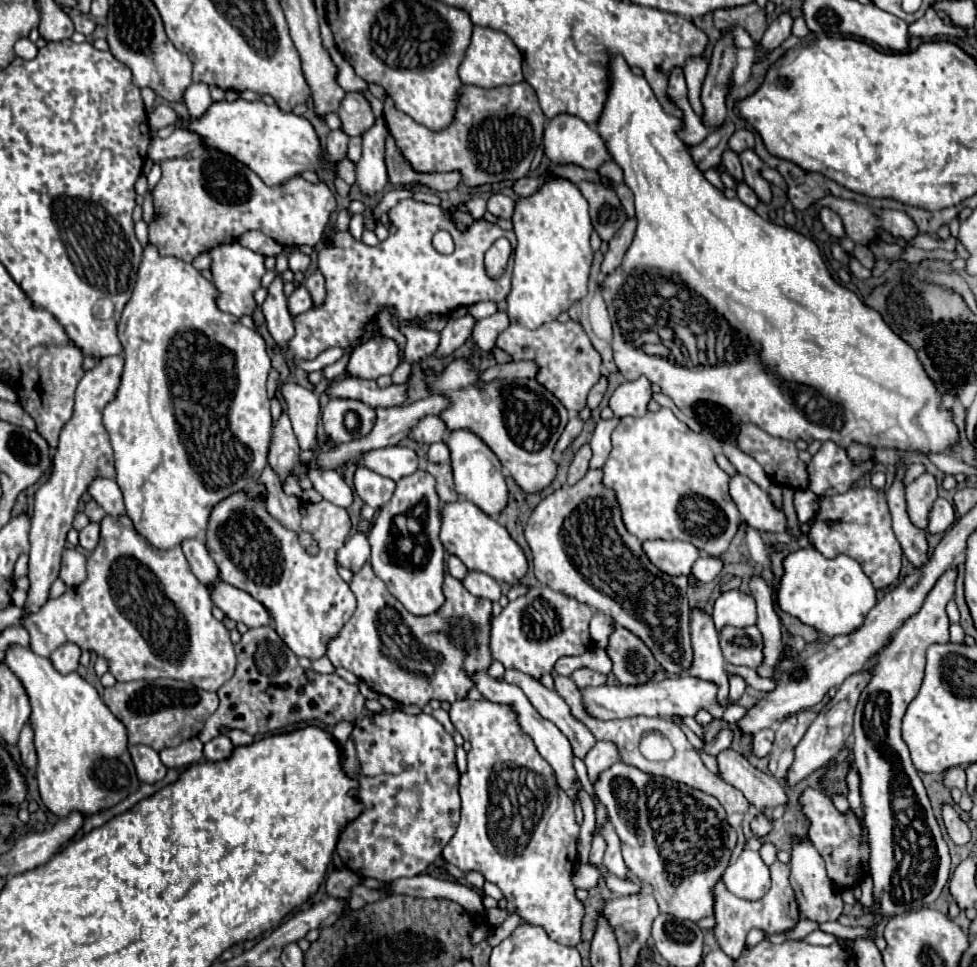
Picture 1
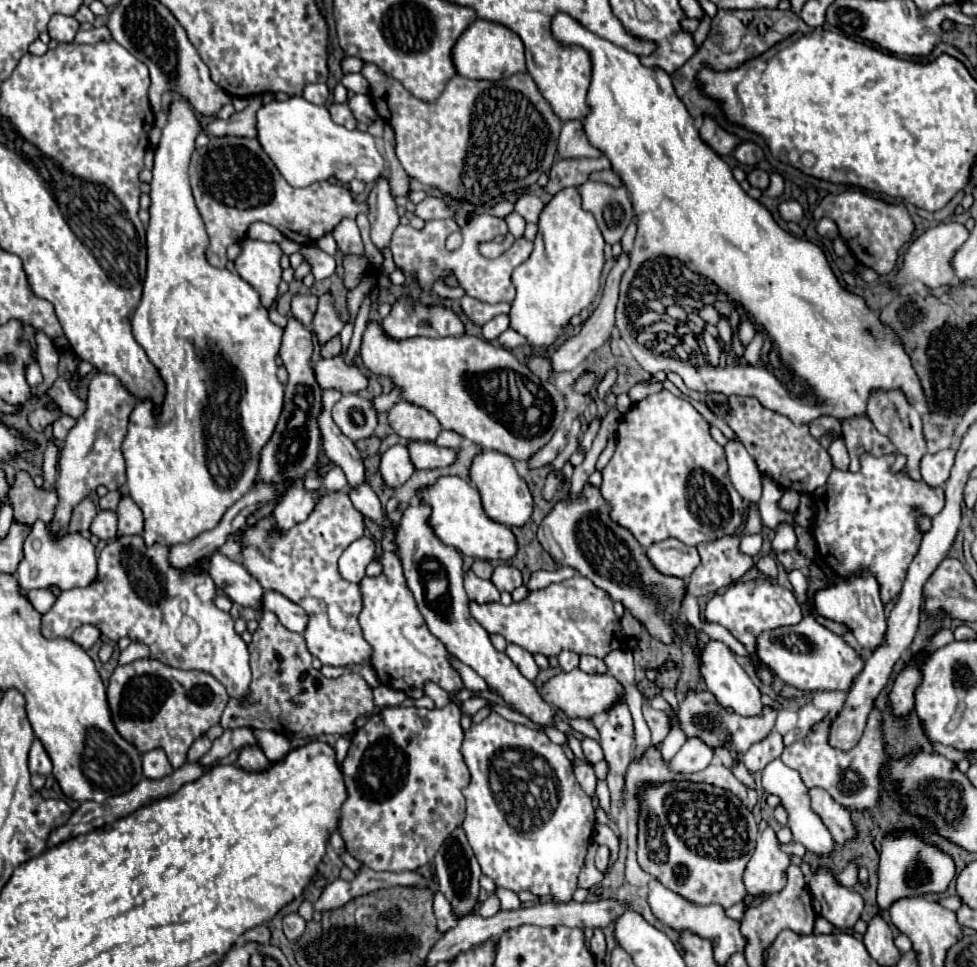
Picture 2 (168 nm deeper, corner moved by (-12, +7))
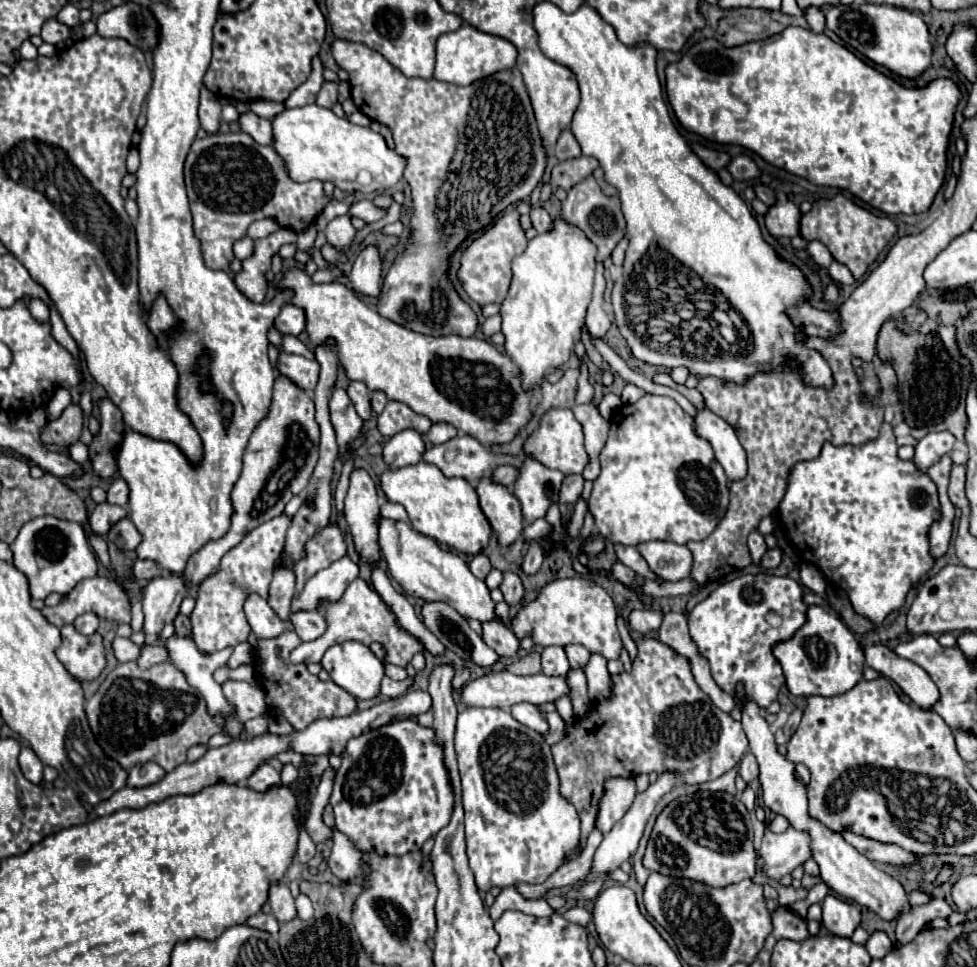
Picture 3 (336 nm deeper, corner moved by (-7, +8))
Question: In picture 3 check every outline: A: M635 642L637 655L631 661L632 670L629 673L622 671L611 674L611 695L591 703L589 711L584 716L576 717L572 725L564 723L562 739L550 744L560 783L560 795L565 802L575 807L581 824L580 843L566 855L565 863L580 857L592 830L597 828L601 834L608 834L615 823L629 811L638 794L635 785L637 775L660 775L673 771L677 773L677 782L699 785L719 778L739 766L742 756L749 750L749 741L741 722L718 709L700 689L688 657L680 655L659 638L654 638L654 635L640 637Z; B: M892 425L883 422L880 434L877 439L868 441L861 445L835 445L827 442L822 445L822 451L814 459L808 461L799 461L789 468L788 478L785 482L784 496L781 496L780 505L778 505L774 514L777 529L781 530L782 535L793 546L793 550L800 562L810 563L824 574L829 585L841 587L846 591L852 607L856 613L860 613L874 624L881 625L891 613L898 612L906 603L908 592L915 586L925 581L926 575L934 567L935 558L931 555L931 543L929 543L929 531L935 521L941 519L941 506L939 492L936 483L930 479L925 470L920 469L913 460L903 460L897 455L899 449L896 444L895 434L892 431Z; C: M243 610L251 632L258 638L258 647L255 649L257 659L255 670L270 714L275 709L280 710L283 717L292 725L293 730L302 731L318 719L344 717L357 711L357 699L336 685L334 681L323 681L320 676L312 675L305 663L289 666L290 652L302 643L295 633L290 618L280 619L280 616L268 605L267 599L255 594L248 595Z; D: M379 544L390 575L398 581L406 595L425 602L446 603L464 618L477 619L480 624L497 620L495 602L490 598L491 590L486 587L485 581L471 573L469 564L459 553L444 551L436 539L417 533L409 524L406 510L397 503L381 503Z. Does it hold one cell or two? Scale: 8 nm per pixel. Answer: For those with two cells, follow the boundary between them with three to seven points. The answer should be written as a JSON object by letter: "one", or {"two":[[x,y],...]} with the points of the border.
{"A":{"two":[[634,778],[611,777],[606,782],[595,818],[595,827]]},"B":"one","C":{"two":[[294,632],[287,630],[276,638],[258,639]]},"D":{"two":[[381,518],[395,521],[408,522]]}}

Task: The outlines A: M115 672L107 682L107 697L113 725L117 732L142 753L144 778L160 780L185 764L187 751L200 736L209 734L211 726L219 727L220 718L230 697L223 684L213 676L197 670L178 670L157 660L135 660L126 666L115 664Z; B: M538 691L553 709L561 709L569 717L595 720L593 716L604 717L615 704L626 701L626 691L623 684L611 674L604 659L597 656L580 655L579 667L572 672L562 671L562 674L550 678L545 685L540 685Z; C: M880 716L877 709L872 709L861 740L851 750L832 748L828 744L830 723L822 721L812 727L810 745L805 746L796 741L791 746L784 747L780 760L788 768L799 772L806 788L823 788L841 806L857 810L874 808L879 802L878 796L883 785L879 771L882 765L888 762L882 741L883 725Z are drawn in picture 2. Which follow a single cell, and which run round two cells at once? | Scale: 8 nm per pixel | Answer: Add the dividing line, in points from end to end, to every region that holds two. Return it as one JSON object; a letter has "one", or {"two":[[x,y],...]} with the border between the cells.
{"A":{"two":[[142,753],[159,746],[165,753],[168,762],[174,768]]},"B":{"two":[[578,668],[587,673],[607,673]]},"C":"one"}

